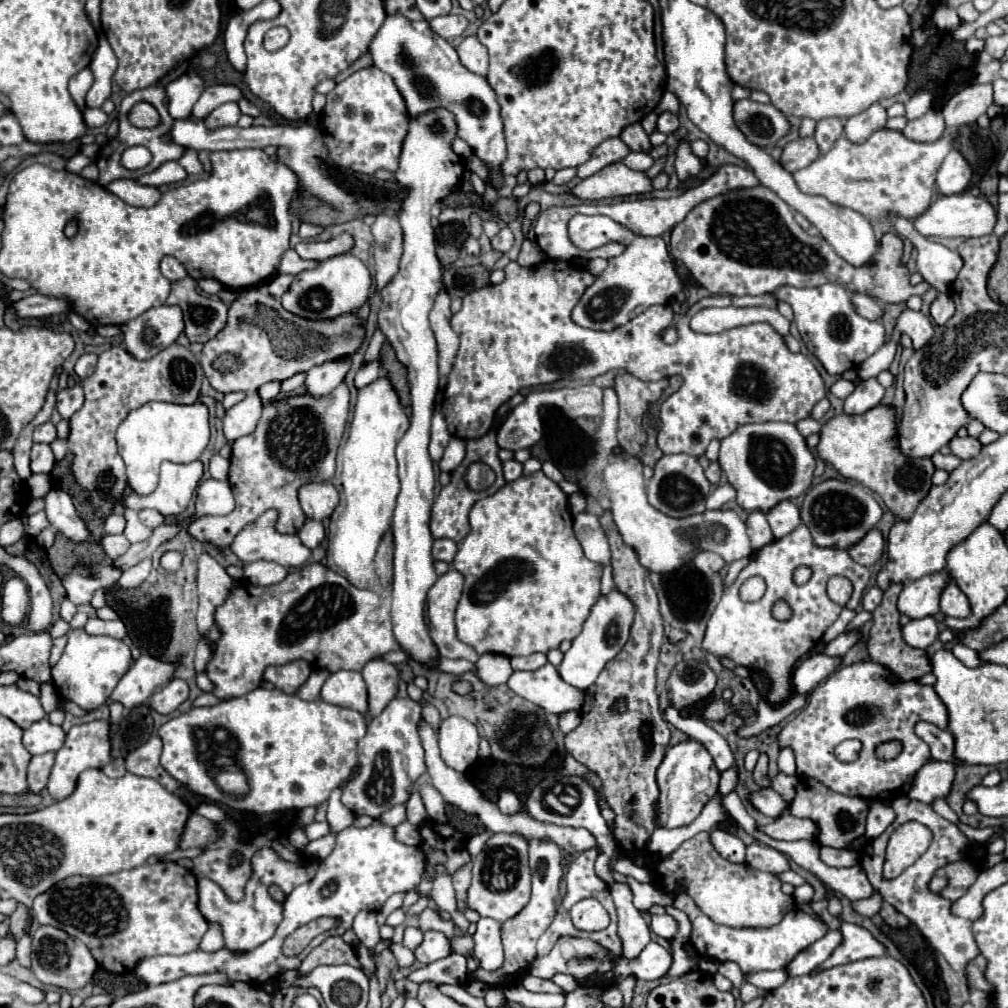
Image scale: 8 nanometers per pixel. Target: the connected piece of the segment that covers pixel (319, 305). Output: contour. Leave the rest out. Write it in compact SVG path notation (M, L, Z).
M342 253L326 261L320 261L314 269L298 273L294 277L294 283L290 285L286 295L282 295L280 301L284 309L296 315L308 319L330 319L360 309L368 301L370 287L372 287L372 275L368 267L352 253Z

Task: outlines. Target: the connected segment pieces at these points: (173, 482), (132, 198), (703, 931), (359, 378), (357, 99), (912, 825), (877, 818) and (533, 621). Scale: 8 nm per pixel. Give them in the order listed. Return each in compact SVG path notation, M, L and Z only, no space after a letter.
M170 461L162 463L160 469L160 483L158 489L150 497L132 497L128 495L126 501L116 505L112 514L123 514L124 507L140 511L144 507L152 507L164 517L178 517L186 511L198 481L202 479L202 463L194 461L190 465L174 465Z
M118 179L118 181L112 181L106 185L106 189L120 197L124 203L128 205L134 205L134 207L152 207L158 203L160 199L160 191L156 187L144 187L144 185L138 185L136 181L132 179Z
M678 881L676 883L676 895L674 895L674 907L684 911L692 923L692 935L690 935L690 945L694 947L694 951L698 951L700 957L710 957L716 959L720 963L724 961L734 961L738 963L738 967L744 973L756 973L756 971L766 971L766 969L782 969L786 967L802 949L810 947L814 941L822 939L826 935L826 925L806 913L802 913L800 909L792 909L788 911L780 923L772 925L772 927L742 927L742 929L734 929L734 927L726 927L726 925L718 925L714 923L710 917L706 917L696 903L692 901L692 897L686 893L684 883Z
M372 361L368 365L362 365L360 371L358 371L358 375L356 375L356 379L354 379L356 389L362 389L362 387L370 385L372 381L376 381L380 377L380 373L382 373L382 367L378 365L378 361Z
M376 67L360 69L338 83L326 99L322 129L324 143L332 155L329 163L366 175L373 175L379 169L396 171L410 115L392 77Z
M910 821L900 825L888 841L886 847L886 863L884 863L884 877L894 879L906 867L910 867L922 853L926 853L932 841L930 829L926 825Z
M871 799L870 809L868 809L868 817L866 817L866 839L874 839L880 833L886 831L895 819L896 815L894 810L883 803L881 800Z
M542 471L532 473L530 477L520 477L518 481L506 483L502 489L498 489L494 495L488 495L484 499L480 499L474 509L470 511L470 525L472 531L468 533L468 537L460 543L460 549L452 561L452 567L464 575L464 591L462 591L462 599L458 603L456 609L456 631L458 631L458 639L470 647L476 649L478 655L484 653L498 653L498 655L506 655L506 657L516 657L516 655L532 655L536 651L550 651L550 649L558 649L558 645L564 639L574 639L580 631L582 625L592 609L592 605L598 601L600 597L600 577L602 577L602 565L588 561L584 557L584 551L578 543L578 539L574 537L572 531L572 515L568 511L568 497L562 493L562 489L550 481Z

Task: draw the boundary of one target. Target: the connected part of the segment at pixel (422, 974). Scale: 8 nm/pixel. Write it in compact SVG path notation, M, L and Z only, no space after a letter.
M452 953L444 957L442 961L434 961L422 969L412 971L410 981L424 983L424 981L434 981L434 983L464 983L466 981L466 965L460 965L460 955Z

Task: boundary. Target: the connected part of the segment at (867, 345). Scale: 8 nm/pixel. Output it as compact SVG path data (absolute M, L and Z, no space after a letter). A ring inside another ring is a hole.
M826 283L812 289L784 285L782 289L774 291L774 297L790 303L802 341L830 375L842 375L846 369L856 369L884 345L884 325L858 315L850 303L850 293L842 289L842 285Z

